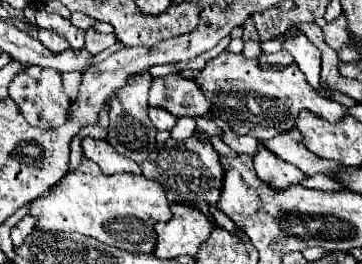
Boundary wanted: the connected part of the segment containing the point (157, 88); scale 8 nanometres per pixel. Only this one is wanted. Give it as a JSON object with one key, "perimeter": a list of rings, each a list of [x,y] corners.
{"perimeter":[[[180,75],[156,77],[150,89],[150,105],[166,109],[174,117],[208,115],[208,99],[200,95],[200,87]]]}

